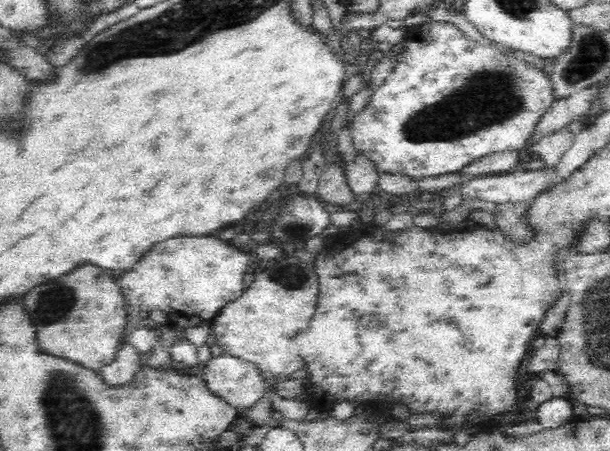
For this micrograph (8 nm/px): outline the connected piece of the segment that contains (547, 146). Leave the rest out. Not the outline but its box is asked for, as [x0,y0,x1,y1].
[531,127,575,164]

